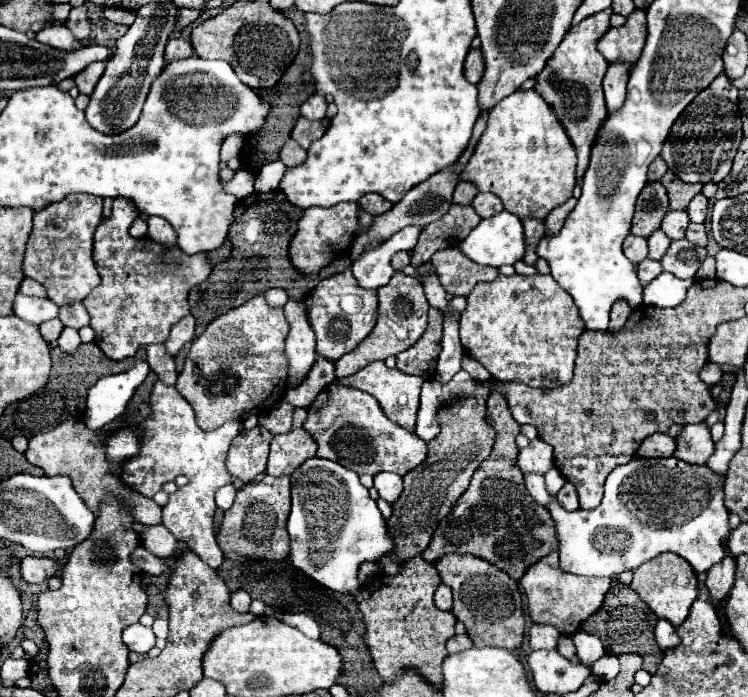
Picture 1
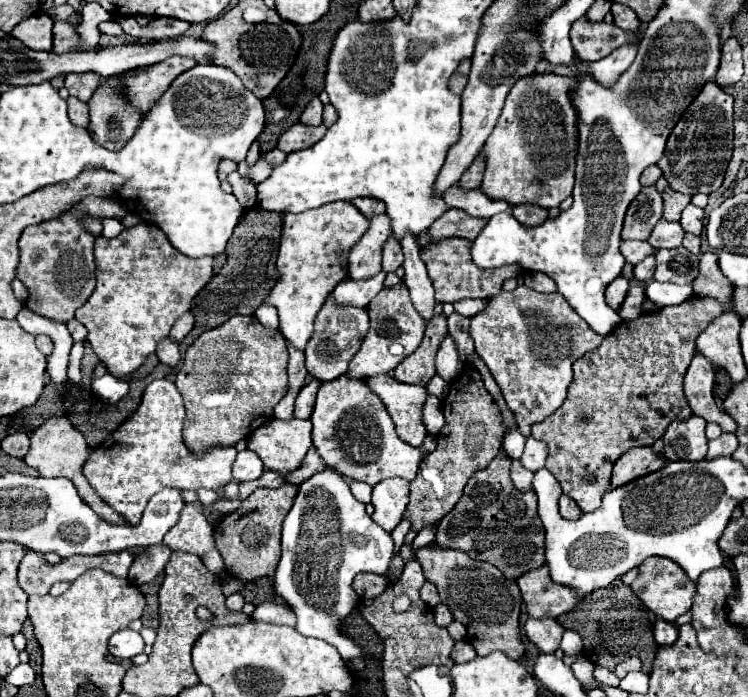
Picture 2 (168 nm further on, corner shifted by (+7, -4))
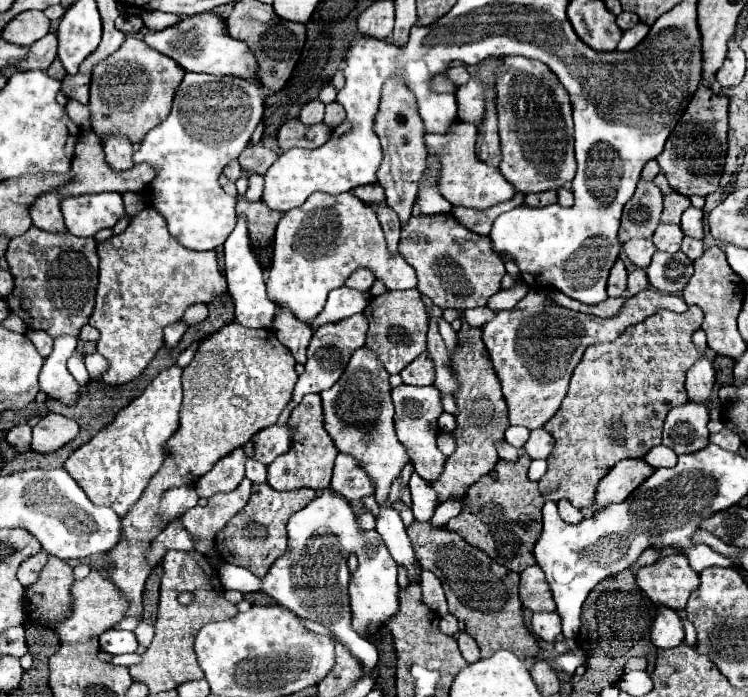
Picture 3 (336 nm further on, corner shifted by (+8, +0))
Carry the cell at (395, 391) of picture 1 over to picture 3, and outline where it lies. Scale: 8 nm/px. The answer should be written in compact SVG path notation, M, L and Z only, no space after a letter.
M400 384L392 388L392 400L396 406L394 414L394 424L396 424L396 434L398 440L406 446L410 460L414 464L414 472L424 478L424 480L434 480L442 472L442 462L446 456L436 448L436 434L438 426L436 420L444 412L440 404L440 392L436 386L408 386Z

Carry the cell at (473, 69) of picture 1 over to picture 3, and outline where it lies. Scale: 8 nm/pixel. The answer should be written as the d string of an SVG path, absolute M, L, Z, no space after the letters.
M438 74L432 80L432 90L434 92L450 92L450 94L454 94L456 92L456 84L446 74Z

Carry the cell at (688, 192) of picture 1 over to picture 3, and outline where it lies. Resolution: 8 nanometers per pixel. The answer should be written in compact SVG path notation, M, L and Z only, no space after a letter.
M660 172L656 178L654 178L654 184L662 190L664 194L664 212L662 212L662 222L668 222L668 224L680 224L680 216L682 212L690 206L690 198L688 196L682 196L680 192L672 190L666 176Z

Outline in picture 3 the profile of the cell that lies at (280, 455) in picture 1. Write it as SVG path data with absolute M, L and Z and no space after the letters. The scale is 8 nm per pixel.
M290 422L272 424L272 426L262 428L258 434L254 434L250 438L250 442L246 446L242 446L242 450L248 456L258 458L258 462L268 466L278 456L282 456L282 454L286 454L290 450L292 436L294 436L294 428L290 426Z

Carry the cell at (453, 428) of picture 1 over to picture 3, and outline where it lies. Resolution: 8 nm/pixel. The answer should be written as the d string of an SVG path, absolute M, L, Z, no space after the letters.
M462 322L458 332L458 346L452 354L452 372L458 382L458 392L454 396L458 414L456 428L452 432L456 440L456 450L452 456L446 458L442 474L434 482L430 482L430 486L438 494L438 502L462 498L474 482L478 482L484 474L488 474L494 468L494 464L498 462L496 444L504 440L504 430L510 426L500 382L492 368L492 362L488 360L480 328L472 328L466 322Z

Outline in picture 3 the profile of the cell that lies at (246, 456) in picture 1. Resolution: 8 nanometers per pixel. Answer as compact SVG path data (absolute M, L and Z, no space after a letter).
M246 458L246 478L252 482L266 482L266 466L256 458Z

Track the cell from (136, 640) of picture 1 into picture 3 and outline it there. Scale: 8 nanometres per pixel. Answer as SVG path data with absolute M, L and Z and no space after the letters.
M110 628L100 636L100 648L110 654L128 654L128 652L136 652L138 640L134 632Z

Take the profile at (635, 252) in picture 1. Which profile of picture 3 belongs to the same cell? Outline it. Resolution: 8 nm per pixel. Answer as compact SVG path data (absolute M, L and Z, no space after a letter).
M634 238L634 240L630 240L630 242L624 242L622 248L624 248L624 254L626 254L636 266L642 266L642 268L646 268L646 266L650 264L652 254L656 252L656 246L652 244L650 238L648 238L648 240L638 240L638 238Z

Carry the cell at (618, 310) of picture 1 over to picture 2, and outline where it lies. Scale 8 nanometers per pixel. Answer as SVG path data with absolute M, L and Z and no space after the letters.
M623 276L615 278L615 280L607 286L607 292L605 292L605 294L607 294L607 304L609 304L613 310L619 310L619 306L621 306L623 300L625 300L627 290L629 290L629 280L623 278Z

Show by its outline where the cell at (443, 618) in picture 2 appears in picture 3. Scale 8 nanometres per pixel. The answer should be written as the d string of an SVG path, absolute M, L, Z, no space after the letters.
M452 614L442 616L442 620L440 620L440 630L442 630L444 634L448 634L448 636L456 636L456 634L458 634L458 620L456 620Z

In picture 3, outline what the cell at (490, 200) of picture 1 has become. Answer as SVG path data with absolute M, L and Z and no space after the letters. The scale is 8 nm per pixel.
M454 122L450 132L446 134L426 134L424 136L428 150L440 156L440 194L452 206L464 206L474 210L486 210L490 206L508 202L514 198L514 188L502 178L498 168L486 166L476 158L474 142L476 142L476 128L464 122Z

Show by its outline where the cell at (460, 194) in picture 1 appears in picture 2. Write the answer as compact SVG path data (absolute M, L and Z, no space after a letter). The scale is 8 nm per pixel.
M479 152L479 156L469 166L469 170L461 176L459 186L465 190L473 190L481 186L481 180L483 180L483 152Z

